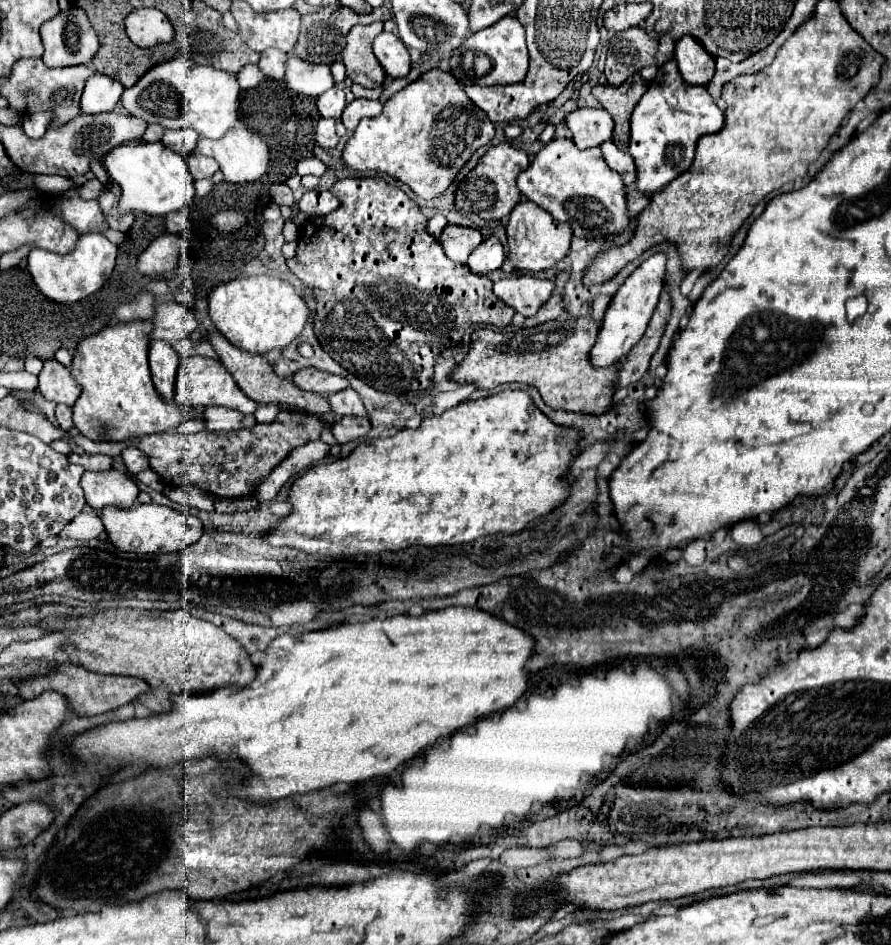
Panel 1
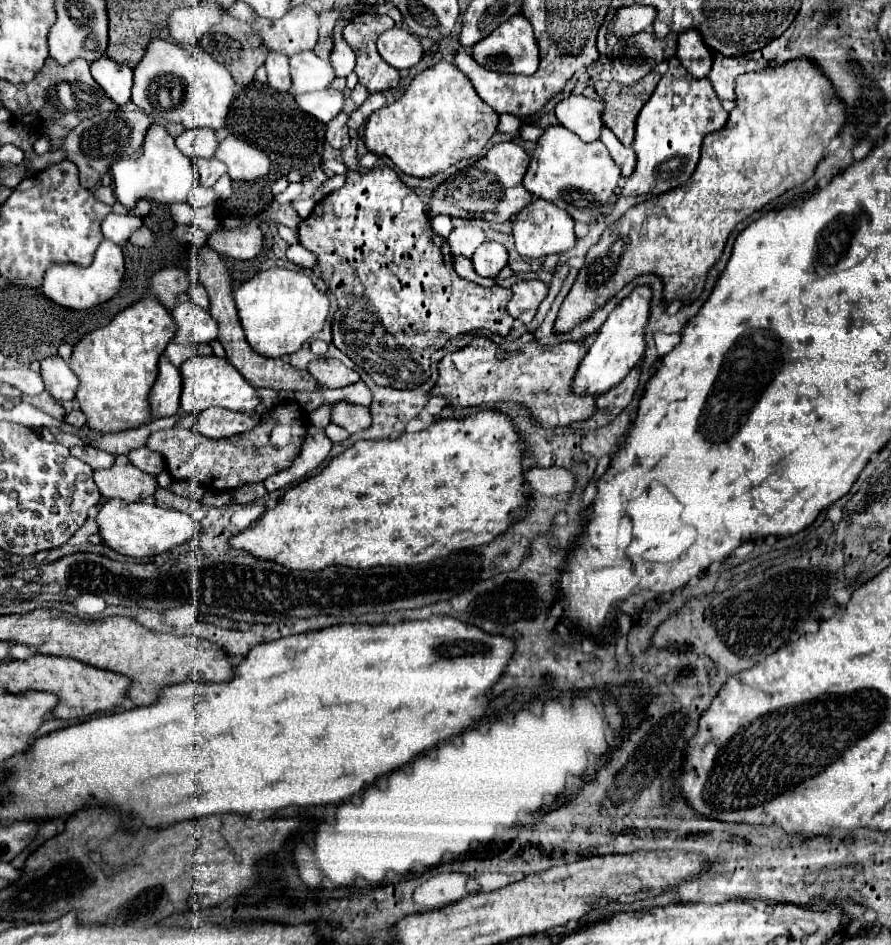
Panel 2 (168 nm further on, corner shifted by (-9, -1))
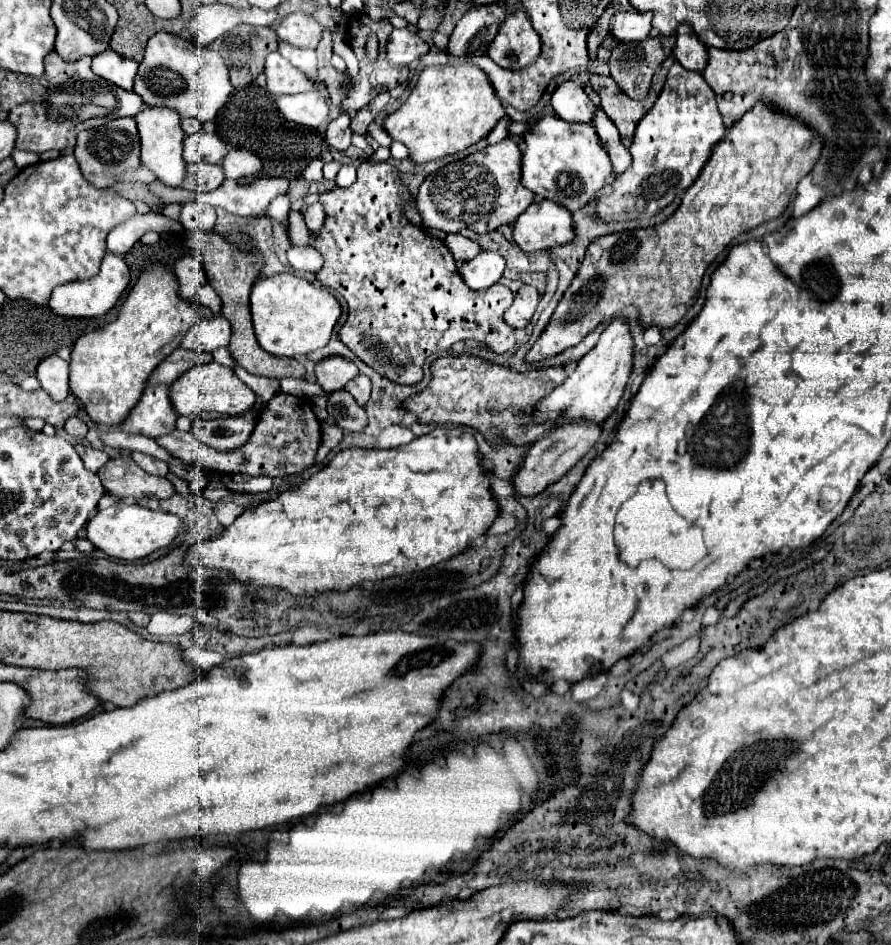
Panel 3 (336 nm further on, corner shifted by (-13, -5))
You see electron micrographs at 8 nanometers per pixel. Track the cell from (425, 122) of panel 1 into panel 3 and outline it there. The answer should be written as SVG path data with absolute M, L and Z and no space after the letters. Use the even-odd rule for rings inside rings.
M443 64L427 66L421 72L407 102L393 114L385 116L383 128L393 140L409 148L413 164L425 164L459 154L487 138L491 128L503 116L505 110L483 70L473 64Z

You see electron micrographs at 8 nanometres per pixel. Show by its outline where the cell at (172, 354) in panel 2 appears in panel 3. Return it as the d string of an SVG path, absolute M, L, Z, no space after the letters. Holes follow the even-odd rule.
M173 350L151 374L149 384L173 384L183 372L187 372L193 366L211 362L213 356L207 352L195 352L195 350Z

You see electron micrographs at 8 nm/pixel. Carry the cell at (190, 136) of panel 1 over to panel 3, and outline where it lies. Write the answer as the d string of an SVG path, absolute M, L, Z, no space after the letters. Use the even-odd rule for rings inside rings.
M199 130L193 136L187 136L183 144L185 144L183 158L187 164L193 164L193 162L219 164L227 154L225 142L217 134L209 134L205 130Z

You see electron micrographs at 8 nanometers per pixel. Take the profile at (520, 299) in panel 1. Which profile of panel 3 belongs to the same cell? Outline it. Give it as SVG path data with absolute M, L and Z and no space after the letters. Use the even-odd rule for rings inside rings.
M521 286L515 294L515 302L505 312L505 322L513 328L525 328L539 304L539 292L535 286Z

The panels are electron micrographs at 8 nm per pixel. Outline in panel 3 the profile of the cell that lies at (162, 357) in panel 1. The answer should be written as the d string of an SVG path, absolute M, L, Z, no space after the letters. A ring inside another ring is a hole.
M155 384L145 388L141 400L119 428L129 434L143 434L149 438L157 438L175 430L175 420L177 414L171 406L169 386Z

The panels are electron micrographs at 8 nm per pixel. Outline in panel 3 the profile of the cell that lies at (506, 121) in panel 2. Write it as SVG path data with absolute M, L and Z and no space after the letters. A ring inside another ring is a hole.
M505 116L503 120L499 120L497 124L495 124L495 128L491 130L491 134L487 136L487 142L489 144L497 144L497 142L501 142L503 138L509 138L509 124L511 124L513 120L511 120L511 116Z

